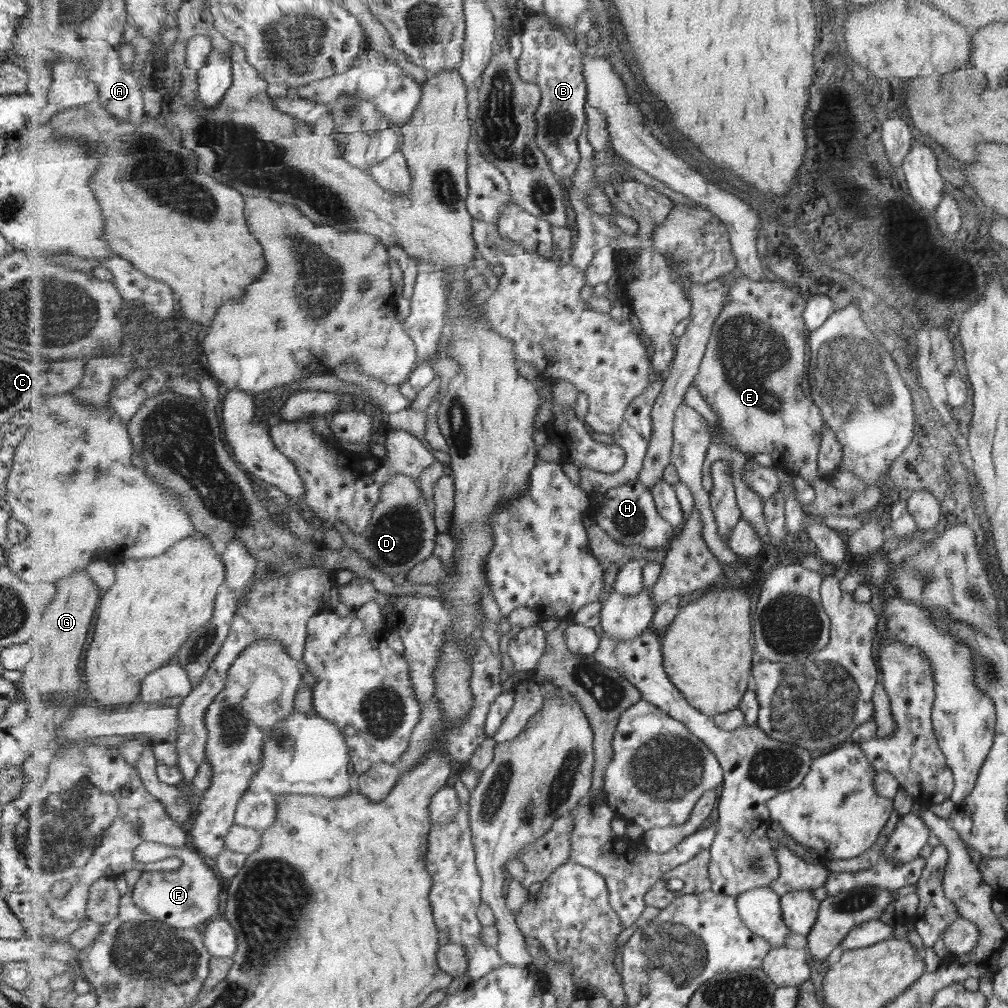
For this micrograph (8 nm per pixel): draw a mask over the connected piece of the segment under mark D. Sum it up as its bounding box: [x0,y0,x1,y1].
[343,473,438,574]

